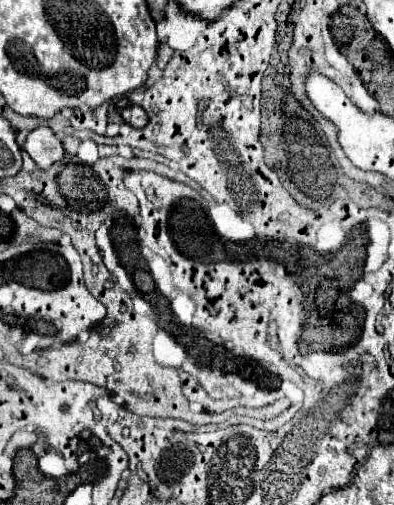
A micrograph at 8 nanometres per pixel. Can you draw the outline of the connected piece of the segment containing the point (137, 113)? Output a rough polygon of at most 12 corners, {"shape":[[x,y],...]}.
{"shape":[[140,105],[122,111],[122,119],[132,127],[144,127],[148,115]]}

